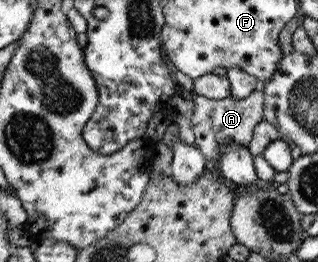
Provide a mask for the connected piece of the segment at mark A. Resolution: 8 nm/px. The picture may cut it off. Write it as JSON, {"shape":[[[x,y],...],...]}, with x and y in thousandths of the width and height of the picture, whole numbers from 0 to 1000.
{"shape":[[[824,328],[792,347],[774,378],[736,378],[717,370],[704,378],[660,378],[635,363],[610,370],[610,427],[601,443],[601,492],[613,515],[616,561],[632,576],[635,615],[667,607],[676,615],[676,649],[686,660],[686,550],[698,534],[730,534],[761,557],[780,561],[792,531],[802,477],[827,454],[830,439],[830,351]]]}

